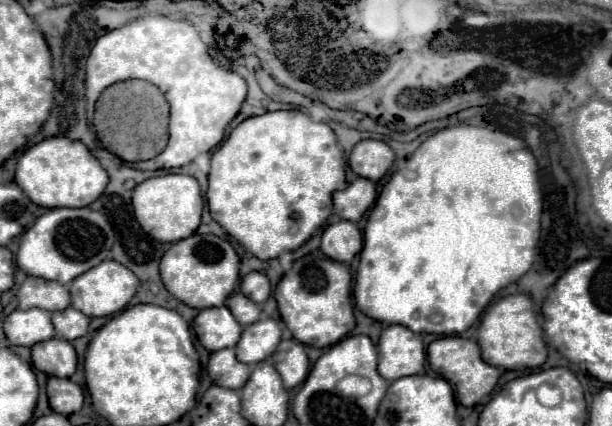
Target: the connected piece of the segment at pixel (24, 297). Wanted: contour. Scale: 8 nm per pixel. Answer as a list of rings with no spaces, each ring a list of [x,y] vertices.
[[[27,277],[17,291],[21,309],[45,309],[45,311],[61,311],[71,305],[69,287],[57,281],[45,281],[39,277]]]

